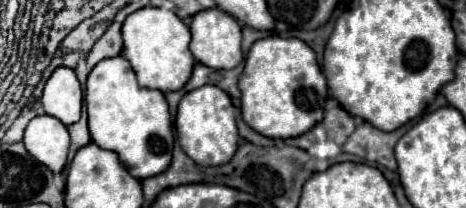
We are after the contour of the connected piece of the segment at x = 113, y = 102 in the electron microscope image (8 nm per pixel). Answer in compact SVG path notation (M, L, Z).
M123 55L103 59L95 65L87 79L85 103L91 139L101 149L115 151L131 175L137 179L147 179L169 167L175 137L165 95L157 89L141 87L135 79L131 63Z

